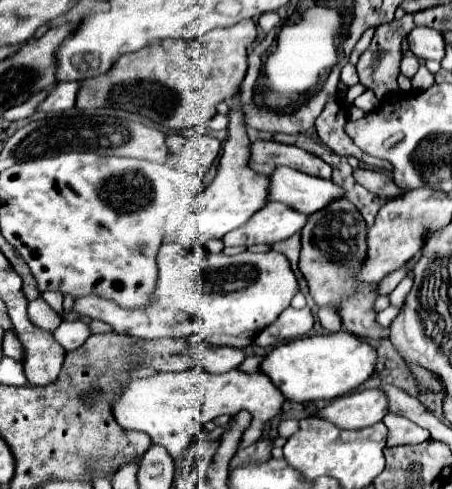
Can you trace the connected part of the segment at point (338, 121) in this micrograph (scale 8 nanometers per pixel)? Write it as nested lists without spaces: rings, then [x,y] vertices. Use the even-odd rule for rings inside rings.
[[[329,100],[325,104],[325,108],[323,108],[323,112],[319,114],[319,118],[315,120],[317,136],[335,154],[355,156],[355,158],[359,158],[363,162],[369,162],[369,156],[361,148],[357,148],[355,142],[351,140],[351,136],[345,132],[347,116],[343,112],[347,112],[347,108],[343,106],[341,100]]]

